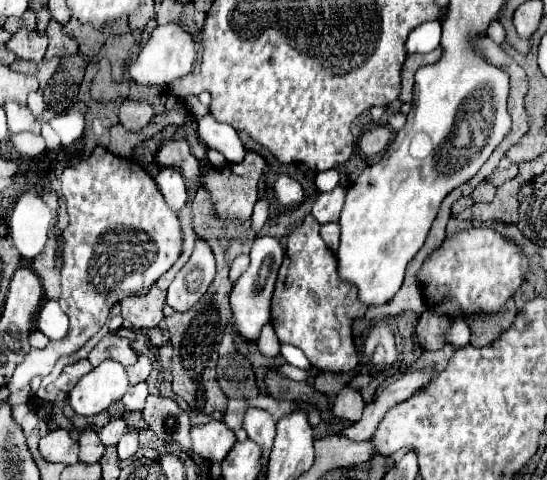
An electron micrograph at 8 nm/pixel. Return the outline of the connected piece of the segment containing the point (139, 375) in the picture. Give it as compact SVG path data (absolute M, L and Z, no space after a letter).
M139 356L137 362L133 366L127 368L127 374L129 374L129 384L137 384L137 382L143 382L147 380L151 372L151 360L147 356Z

